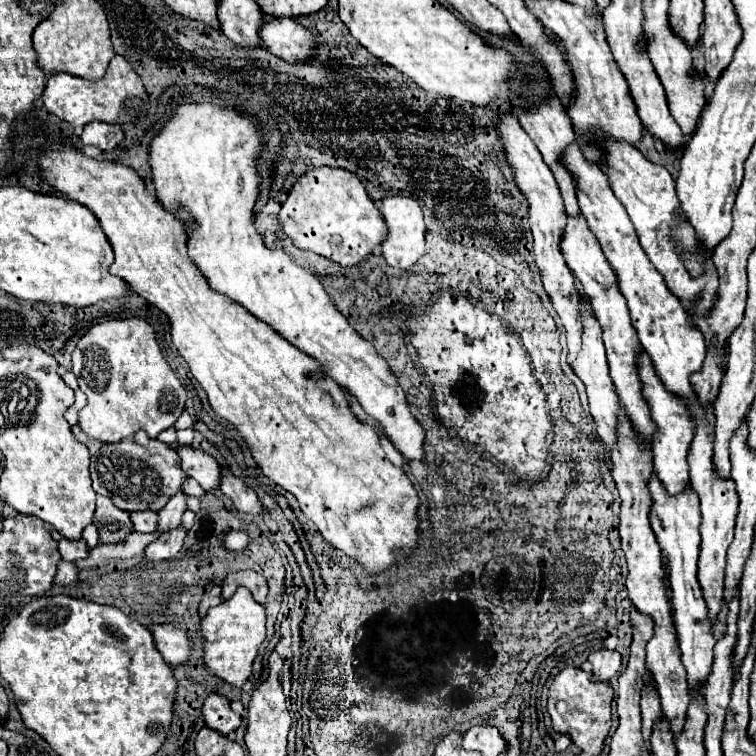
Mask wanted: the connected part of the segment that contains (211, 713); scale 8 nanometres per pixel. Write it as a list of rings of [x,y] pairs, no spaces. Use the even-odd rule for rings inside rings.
[[[217,693],[207,697],[207,701],[203,705],[203,717],[205,717],[207,727],[211,727],[223,735],[237,731],[241,725],[241,717],[237,713],[233,713],[229,707],[229,701]]]

